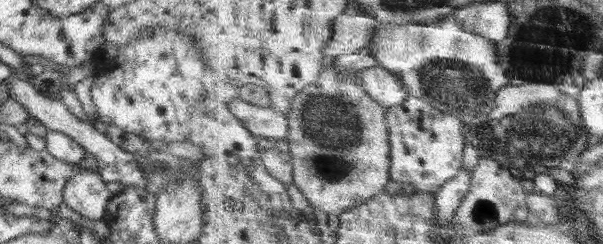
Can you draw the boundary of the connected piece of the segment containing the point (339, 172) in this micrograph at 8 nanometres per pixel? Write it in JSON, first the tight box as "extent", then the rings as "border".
{"extent":[288,64,393,216],"border":[[[334,64],[326,67],[324,80],[308,86],[296,97],[288,118],[291,126],[288,139],[296,185],[314,208],[341,216],[343,212],[362,206],[378,194],[386,192],[392,180],[393,168],[388,107],[366,91],[361,72],[346,75]]]}

